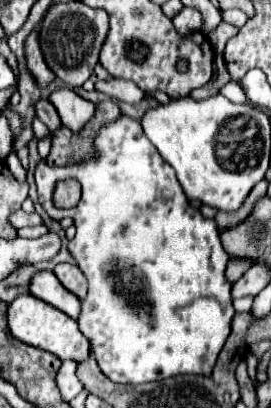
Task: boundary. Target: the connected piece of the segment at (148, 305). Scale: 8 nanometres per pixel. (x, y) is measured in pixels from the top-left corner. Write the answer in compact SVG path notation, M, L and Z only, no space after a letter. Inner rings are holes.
M121 115L103 125L93 141L93 157L83 159L77 165L53 167L47 159L41 159L35 169L35 183L45 213L55 221L71 217L77 227L77 237L69 241L67 249L89 281L89 293L81 305L77 325L91 341L101 371L115 383L133 385L185 373L209 375L229 337L229 325L235 315L231 285L225 281L229 255L221 245L217 223L205 219L199 209L189 205L173 167L159 157L157 149L145 137L141 123L129 115ZM61 179L77 179L83 187L81 201L73 209L55 209L51 203L55 181ZM113 265L141 277L141 303L133 305L127 301L129 297L123 289L115 291L113 281L117 281L117 275Z

